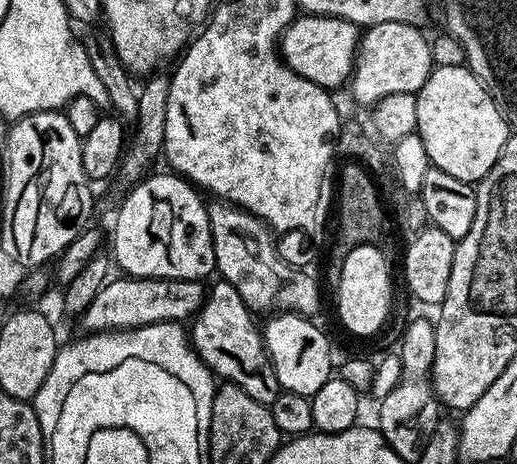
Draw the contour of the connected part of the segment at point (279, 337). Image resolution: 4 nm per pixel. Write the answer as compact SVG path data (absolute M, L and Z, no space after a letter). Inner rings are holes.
M280 312L272 315L271 320L266 325L262 325L263 345L267 348L267 353L271 359L273 370L277 374L277 382L280 389L284 392L292 392L293 394L301 394L302 396L312 396L317 394L317 390L321 390L321 386L325 386L325 382L332 379L333 364L331 368L331 344L327 341L327 336L314 323L314 319L301 316L297 312Z

